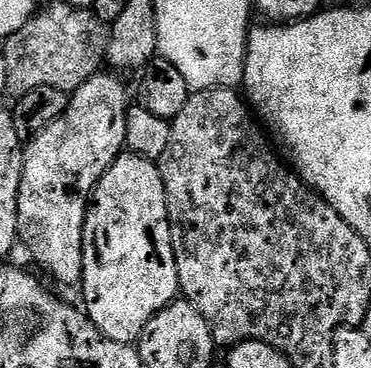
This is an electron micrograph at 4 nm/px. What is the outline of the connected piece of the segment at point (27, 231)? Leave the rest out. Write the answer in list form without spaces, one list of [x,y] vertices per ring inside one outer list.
[[[97,74],[93,78],[89,78],[75,92],[70,93],[67,109],[65,114],[61,114],[61,118],[57,118],[57,122],[53,122],[45,130],[41,130],[41,134],[34,136],[32,140],[26,141],[24,154],[24,173],[21,174],[21,186],[19,194],[19,234],[18,239],[35,240],[35,244],[39,247],[39,252],[43,256],[47,256],[47,268],[53,275],[59,276],[62,272],[71,271],[71,276],[75,282],[82,281],[83,278],[83,231],[87,225],[87,210],[93,199],[95,187],[99,184],[99,179],[109,170],[109,166],[115,164],[115,160],[124,155],[125,145],[127,142],[127,110],[129,101],[127,101],[127,88],[118,80],[120,77],[103,76]]]

